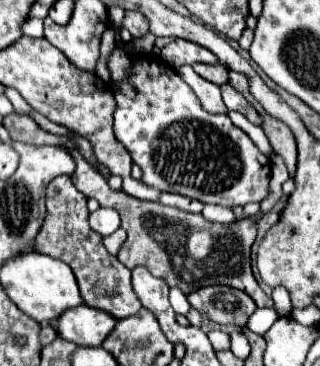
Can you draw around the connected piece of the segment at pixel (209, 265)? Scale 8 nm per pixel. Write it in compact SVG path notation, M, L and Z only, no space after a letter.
M72 150L70 154L76 160L76 172L72 178L74 186L86 198L94 198L100 202L100 206L114 208L120 214L120 226L128 234L118 252L118 260L124 266L130 270L144 266L152 276L166 280L168 286L178 286L184 294L210 284L226 284L250 294L258 308L274 308L274 302L270 302L270 298L262 292L250 266L250 248L258 236L256 218L246 218L232 224L216 224L208 222L202 214L188 214L160 202L144 202L124 192L114 192L102 174L78 150Z

